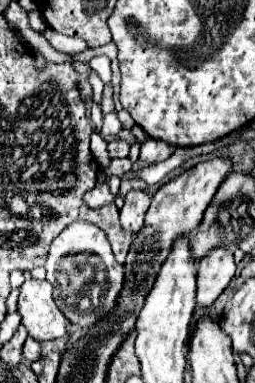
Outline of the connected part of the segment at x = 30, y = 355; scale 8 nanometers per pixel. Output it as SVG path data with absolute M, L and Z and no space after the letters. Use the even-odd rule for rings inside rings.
M26 337L26 343L24 343L24 359L26 361L36 361L36 359L40 359L40 353L42 349L40 349L40 343L36 343L32 337Z

